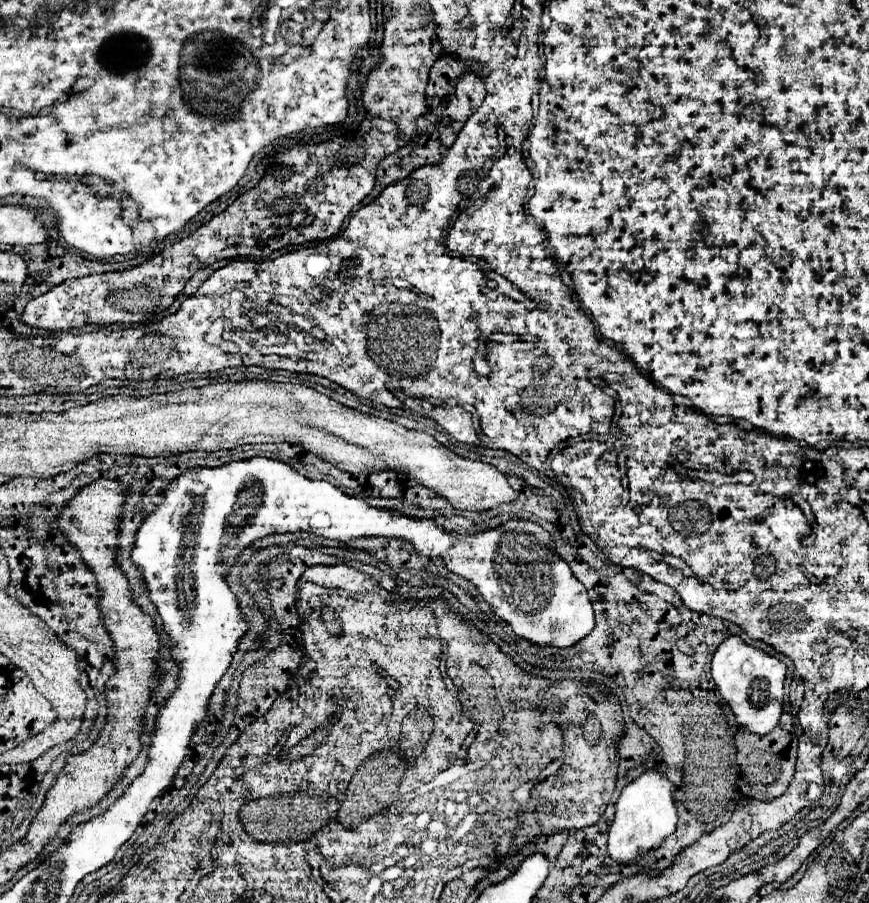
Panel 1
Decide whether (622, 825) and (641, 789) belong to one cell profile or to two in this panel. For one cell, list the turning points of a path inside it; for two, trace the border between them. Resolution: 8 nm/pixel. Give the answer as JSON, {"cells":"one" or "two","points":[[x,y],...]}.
{"cells":"one","points":[[631,807]]}

